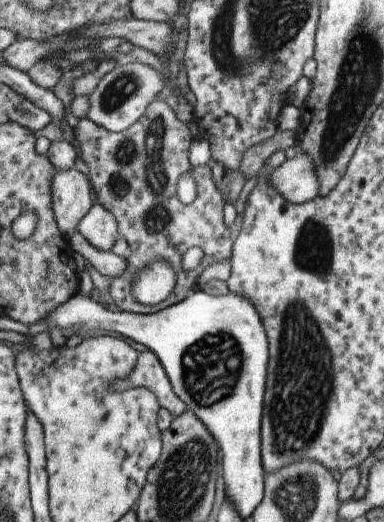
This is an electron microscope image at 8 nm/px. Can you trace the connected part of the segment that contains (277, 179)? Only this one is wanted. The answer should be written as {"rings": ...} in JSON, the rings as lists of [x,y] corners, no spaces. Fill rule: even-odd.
{"rings":[[[302,152],[270,169],[268,185],[292,204],[318,199],[318,183],[311,160]]]}

